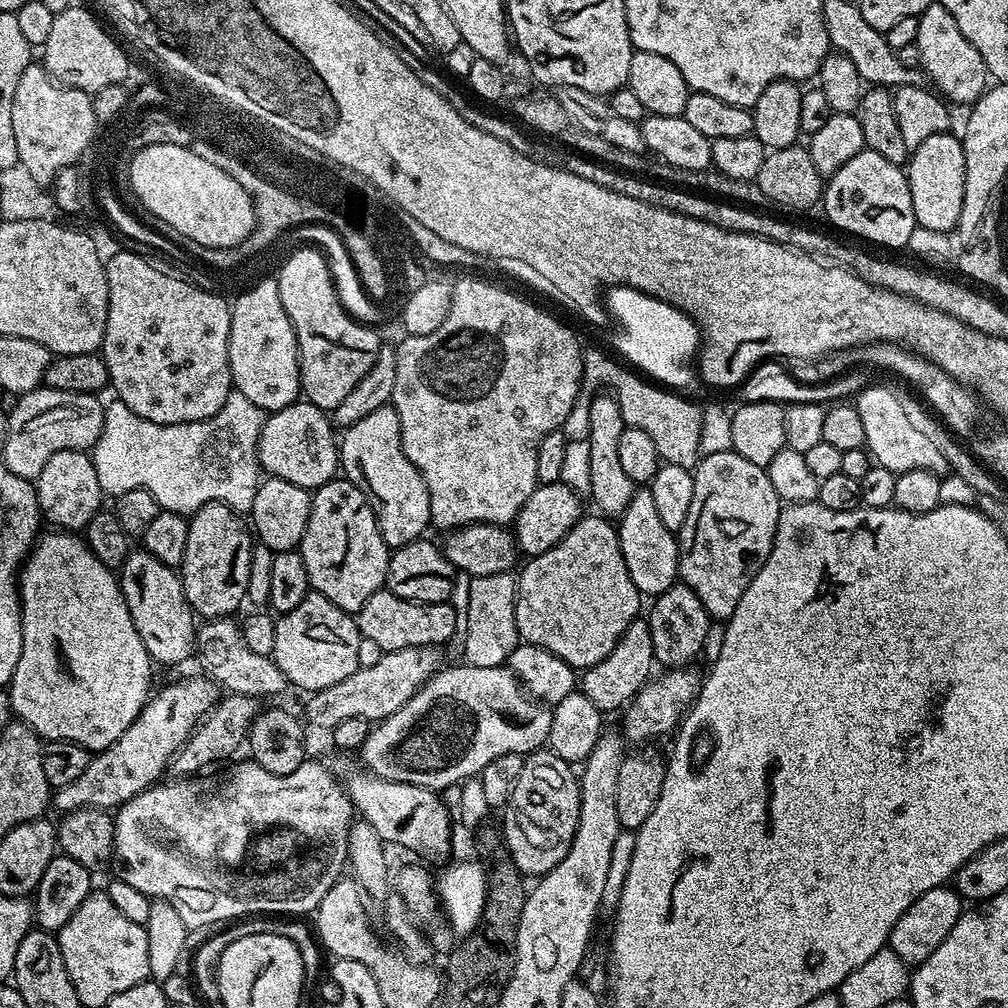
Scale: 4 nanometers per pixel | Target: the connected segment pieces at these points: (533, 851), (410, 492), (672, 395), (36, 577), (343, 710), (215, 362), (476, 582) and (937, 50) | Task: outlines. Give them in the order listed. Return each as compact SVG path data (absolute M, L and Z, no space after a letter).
M551 750L527 753L518 786L514 786L510 802L502 809L502 843L508 848L521 876L545 876L566 858L578 830L579 813L580 781L568 761L558 758Z
M385 406L366 414L366 418L358 418L358 422L343 429L338 447L343 475L370 502L378 530L389 549L421 539L432 524L430 494L426 482L402 450L402 426L396 409Z
M587 347L584 351L584 379L587 385L610 387L619 404L625 425L646 431L655 442L661 459L672 465L693 469L700 458L702 411L675 391L645 380L639 373L625 365L620 366L600 349Z
M68 530L48 531L52 532L46 533L47 531L45 531L37 539L18 577L20 617L22 618L22 654L18 658L18 666L14 670L10 685L12 712L20 715L17 717L27 724L35 735L37 732L38 735L45 736L43 738L45 741L69 740L71 744L80 744L88 749L89 753L95 754L106 750L114 742L118 742L118 738L122 738L122 734L126 734L126 730L134 723L138 714L148 703L150 693L153 691L152 668L154 669L154 662L150 658L146 646L142 646L142 638L138 638L138 630L134 630L134 618L130 618L130 610L120 592L117 573L99 561L99 558L88 548L88 542L84 538Z
M433 647L407 648L397 652L385 652L374 666L357 668L350 678L342 678L334 686L315 693L308 704L308 716L320 728L331 730L338 722L346 722L346 718L362 718L369 722L379 722L394 710L402 710L406 702L417 692L431 676L436 675L441 667L440 656Z
M116 252L104 265L108 313L102 355L110 388L138 418L189 424L216 416L234 389L228 357L229 301L155 268L136 252Z
M512 572L471 577L468 596L469 630L462 647L465 663L491 668L501 667L519 643L516 624L517 583L517 575Z
M938 2L926 6L926 10L918 18L918 34L915 44L918 46L920 68L927 83L945 101L951 102L953 105L971 106L983 92L988 91L990 77L986 62L982 62L982 54L978 54L978 50L974 50L974 46L970 46L970 42L966 42L962 30L958 30L958 22L954 22L954 18L951 17L950 10L946 10L946 6L942 6Z

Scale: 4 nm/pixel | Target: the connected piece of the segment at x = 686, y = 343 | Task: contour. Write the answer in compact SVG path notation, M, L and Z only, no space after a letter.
M612 286L607 289L607 292L606 312L607 315L609 312L616 319L616 324L620 327L616 332L616 348L629 361L624 360L645 377L672 390L684 390L682 388L688 388L692 383L697 383L698 372L694 367L694 357L697 355L700 339L696 322L684 312L679 312L673 304L655 300L653 296L647 296L645 292L640 292L637 288Z

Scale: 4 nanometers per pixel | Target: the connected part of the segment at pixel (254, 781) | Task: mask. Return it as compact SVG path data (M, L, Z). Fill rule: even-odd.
M312 758L305 759L294 774L279 776L262 770L255 762L240 764L232 772L232 781L225 786L224 792L203 792L191 779L176 778L173 784L158 782L144 792L139 792L134 798L115 809L113 826L113 842L115 844L115 855L128 863L128 869L122 872L122 878L134 886L134 890L142 890L152 900L165 900L182 917L186 926L196 928L207 926L211 923L224 924L232 922L235 916L248 916L251 912L308 912L315 913L316 907L322 902L326 890L334 886L337 880L341 879L343 870L348 864L348 846L352 835L354 823L354 807L352 800L347 794L345 785L340 784L332 777L332 772L324 764Z

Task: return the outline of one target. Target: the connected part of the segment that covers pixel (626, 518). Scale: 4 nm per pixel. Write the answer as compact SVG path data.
M637 487L630 506L618 517L618 531L626 570L630 570L630 578L641 597L655 598L670 590L680 574L680 545L677 533L671 532L662 518L658 518L651 487Z

